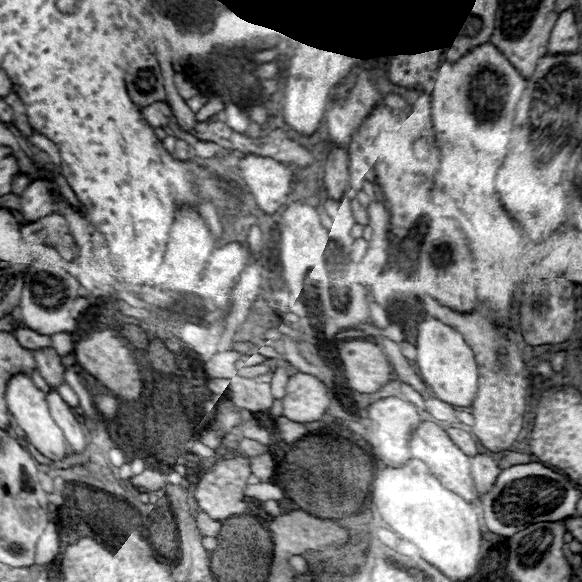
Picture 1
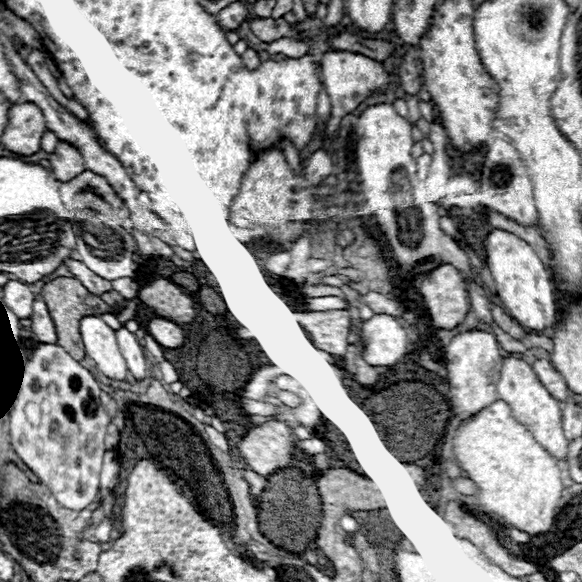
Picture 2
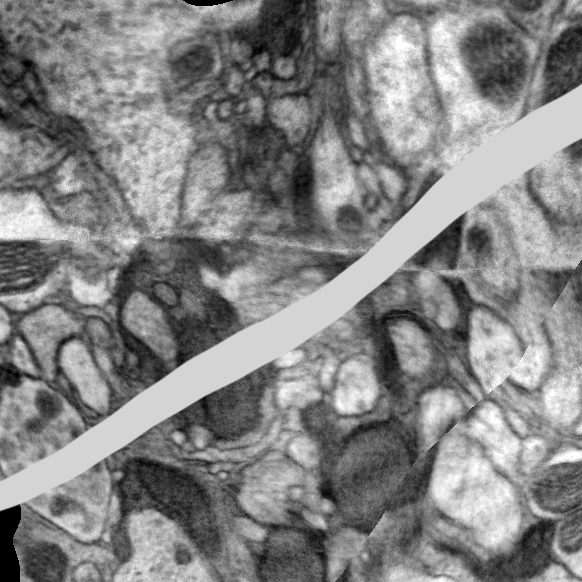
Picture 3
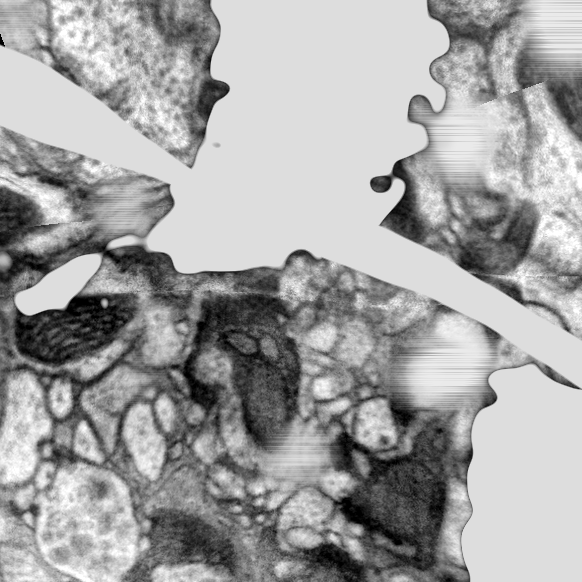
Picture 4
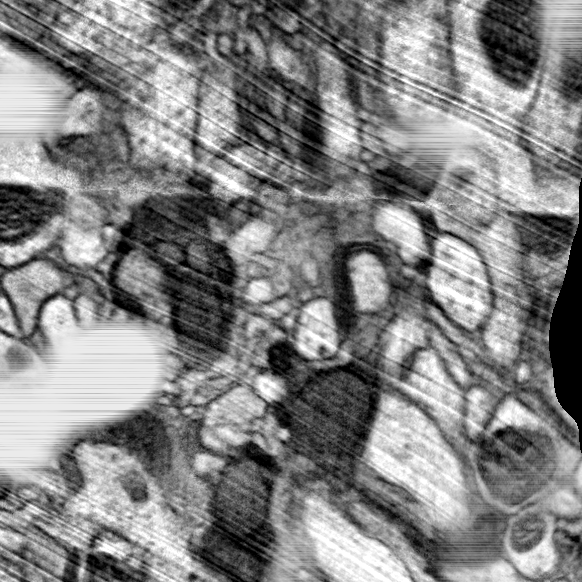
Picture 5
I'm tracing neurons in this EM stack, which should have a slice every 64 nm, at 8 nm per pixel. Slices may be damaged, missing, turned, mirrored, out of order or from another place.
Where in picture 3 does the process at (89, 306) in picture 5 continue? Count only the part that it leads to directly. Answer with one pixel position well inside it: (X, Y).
(105, 362)

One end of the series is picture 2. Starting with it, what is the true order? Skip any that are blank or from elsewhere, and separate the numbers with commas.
2, 1, 3, 5, 4

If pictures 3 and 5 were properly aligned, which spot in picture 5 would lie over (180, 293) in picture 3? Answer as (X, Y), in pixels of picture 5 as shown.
(185, 252)

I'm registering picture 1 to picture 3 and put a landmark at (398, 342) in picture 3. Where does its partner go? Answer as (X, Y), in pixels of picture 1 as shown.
(346, 357)

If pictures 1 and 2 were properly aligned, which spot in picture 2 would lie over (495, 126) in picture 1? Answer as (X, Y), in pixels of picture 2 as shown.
(544, 57)

